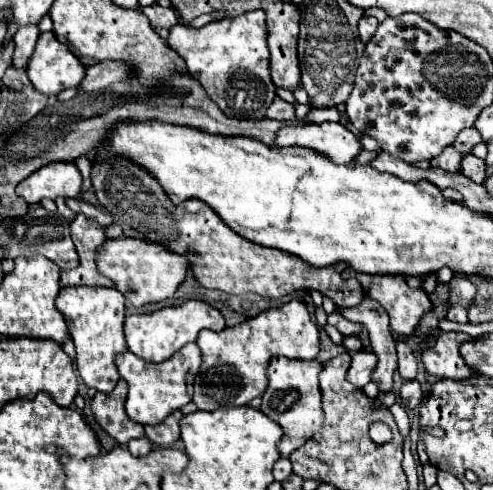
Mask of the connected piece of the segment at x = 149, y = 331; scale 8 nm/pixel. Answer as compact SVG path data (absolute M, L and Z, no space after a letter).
M188 299L186 303L182 303L178 307L162 307L152 313L128 315L124 321L124 335L126 335L128 349L132 353L136 353L138 357L142 357L146 361L160 363L160 361L166 361L168 357L172 357L186 343L196 341L196 337L202 329L222 331L224 327L226 327L226 323L224 323L224 317L218 309L214 309L212 305L208 305L204 301Z

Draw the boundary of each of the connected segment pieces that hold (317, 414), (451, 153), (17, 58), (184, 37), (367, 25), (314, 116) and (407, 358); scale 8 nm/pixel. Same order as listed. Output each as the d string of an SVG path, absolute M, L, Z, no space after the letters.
M274 357L270 361L268 389L262 395L260 411L266 413L270 419L274 419L284 431L284 437L278 443L282 455L290 455L292 451L296 451L326 423L326 417L322 413L322 389L318 389L320 373L322 373L322 363L318 363L316 359L300 361L288 357Z
M452 145L446 147L438 157L432 159L434 167L440 167L440 169L444 169L448 173L456 173L460 169L460 163L462 163L462 155Z
M26 25L26 27L20 27L18 33L12 37L14 45L16 45L16 51L14 51L14 67L16 69L26 69L28 59L34 53L34 45L36 45L38 35L40 33L38 33L36 25Z
M250 11L244 15L238 15L236 19L224 17L220 21L212 21L200 29L192 29L188 25L174 25L168 35L168 47L174 49L184 61L194 79L200 81L200 85L206 89L208 97L216 101L216 105L226 113L228 117L238 117L238 119L264 119L266 109L276 97L276 87L272 85L270 79L270 69L268 69L268 47L266 47L266 15L264 11Z
M362 17L362 19L358 21L358 31L360 31L362 43L368 43L368 41L370 41L370 37L372 37L374 31L376 31L376 27L378 27L378 19L376 19L376 17Z
M330 107L330 109L312 109L304 121L318 123L318 121L338 121L338 119L340 119L340 113L334 107Z
M398 341L396 351L398 351L398 371L400 371L402 379L406 379L406 381L416 379L416 373L418 373L418 355L416 355L416 351L406 341Z

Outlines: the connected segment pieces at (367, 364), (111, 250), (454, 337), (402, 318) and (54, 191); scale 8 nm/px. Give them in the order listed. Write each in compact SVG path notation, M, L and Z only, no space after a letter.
M362 349L362 351L352 351L352 365L348 369L348 375L346 379L356 385L358 389L362 389L370 379L372 379L372 373L374 373L374 365L378 363L378 357L368 351L368 349Z
M118 237L118 239L106 239L96 253L96 265L98 271L112 279L116 289L130 301L134 307L164 301L174 295L176 287L184 281L188 261L180 255L170 253L166 247L148 243L144 239L132 239L132 237Z
M428 329L428 335L436 337L436 343L432 347L422 349L420 359L424 363L424 369L430 375L436 377L450 377L450 379L468 379L474 371L464 365L458 347L470 339L466 333L456 331L442 331L442 329Z
M356 273L356 279L366 295L386 309L392 331L400 335L412 335L420 317L432 309L428 295L422 289L412 289L402 275Z
M54 163L44 165L26 177L16 193L22 195L28 203L40 203L40 199L56 197L78 197L82 191L82 175L74 163Z

